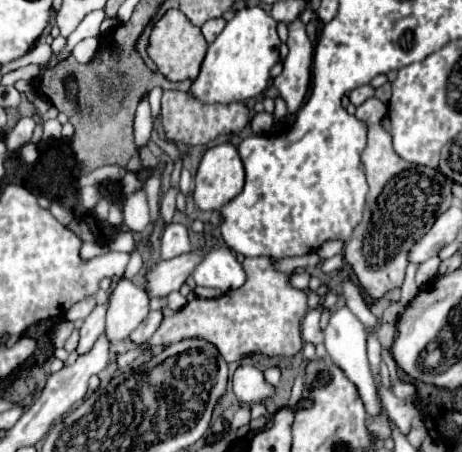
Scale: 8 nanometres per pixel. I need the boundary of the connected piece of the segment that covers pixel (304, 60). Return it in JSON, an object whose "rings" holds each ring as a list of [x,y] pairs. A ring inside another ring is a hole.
{"rings":[[[301,19],[287,25],[289,27],[289,55],[283,63],[283,73],[273,79],[279,95],[287,103],[289,115],[295,115],[305,101],[309,81],[311,81],[311,61],[313,61],[313,43],[305,33]]]}

